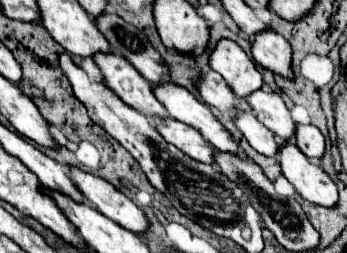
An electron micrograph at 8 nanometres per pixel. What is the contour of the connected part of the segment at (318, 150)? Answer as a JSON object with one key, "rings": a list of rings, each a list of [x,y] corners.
{"rings":[[[299,126],[295,138],[297,138],[297,148],[307,158],[315,158],[315,160],[323,158],[323,154],[325,154],[325,138],[319,132],[319,128],[315,128],[315,126]]]}

